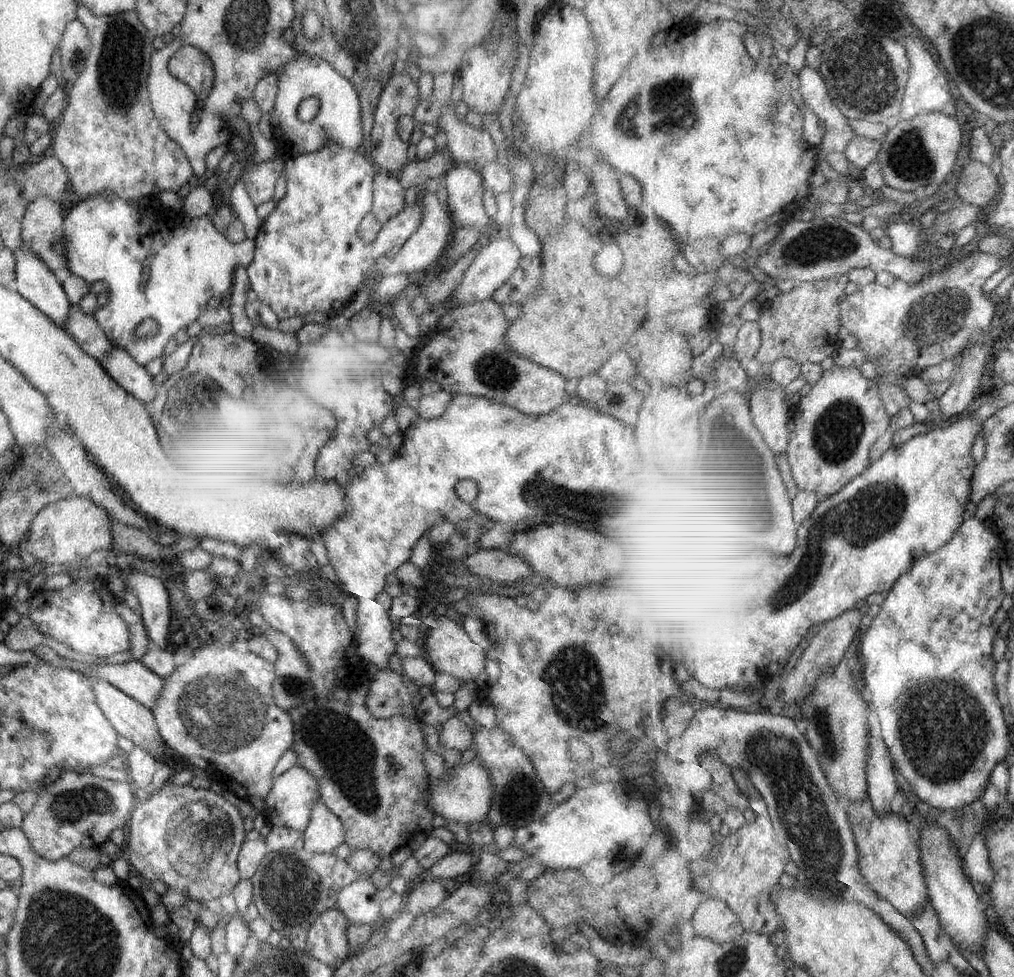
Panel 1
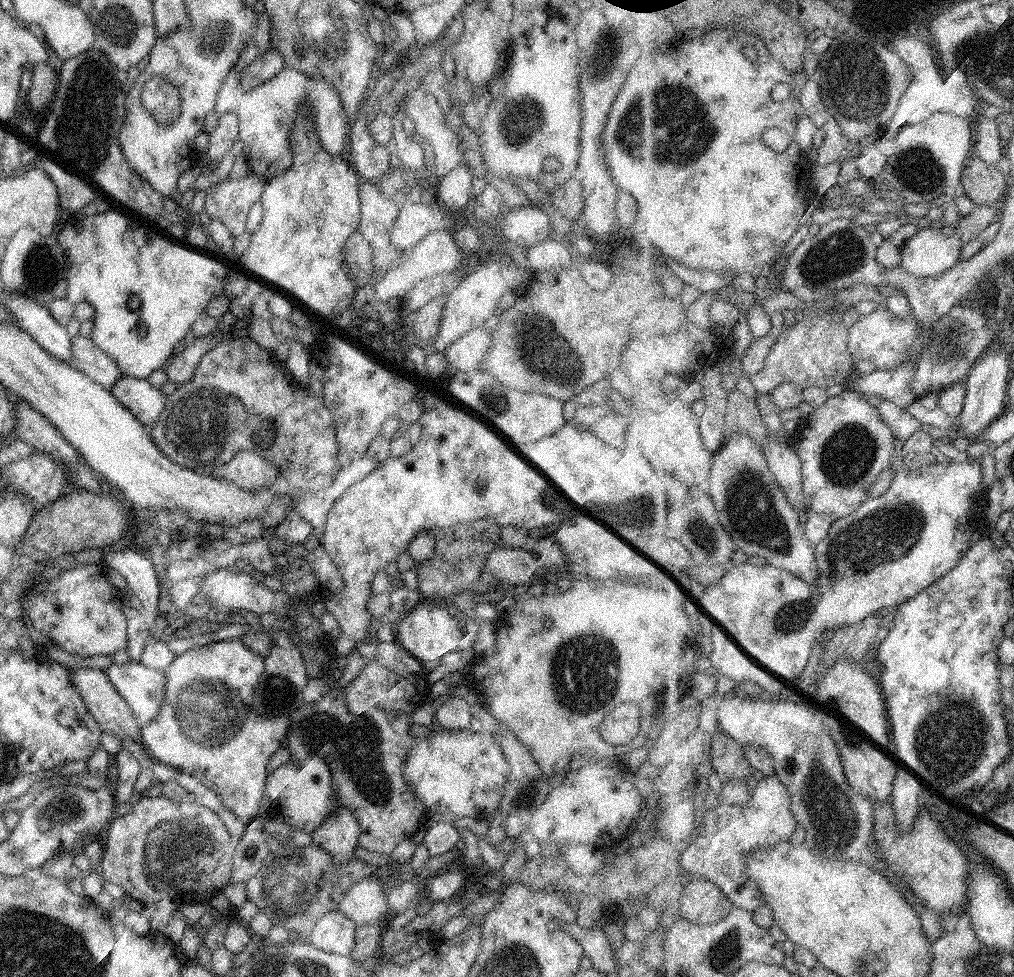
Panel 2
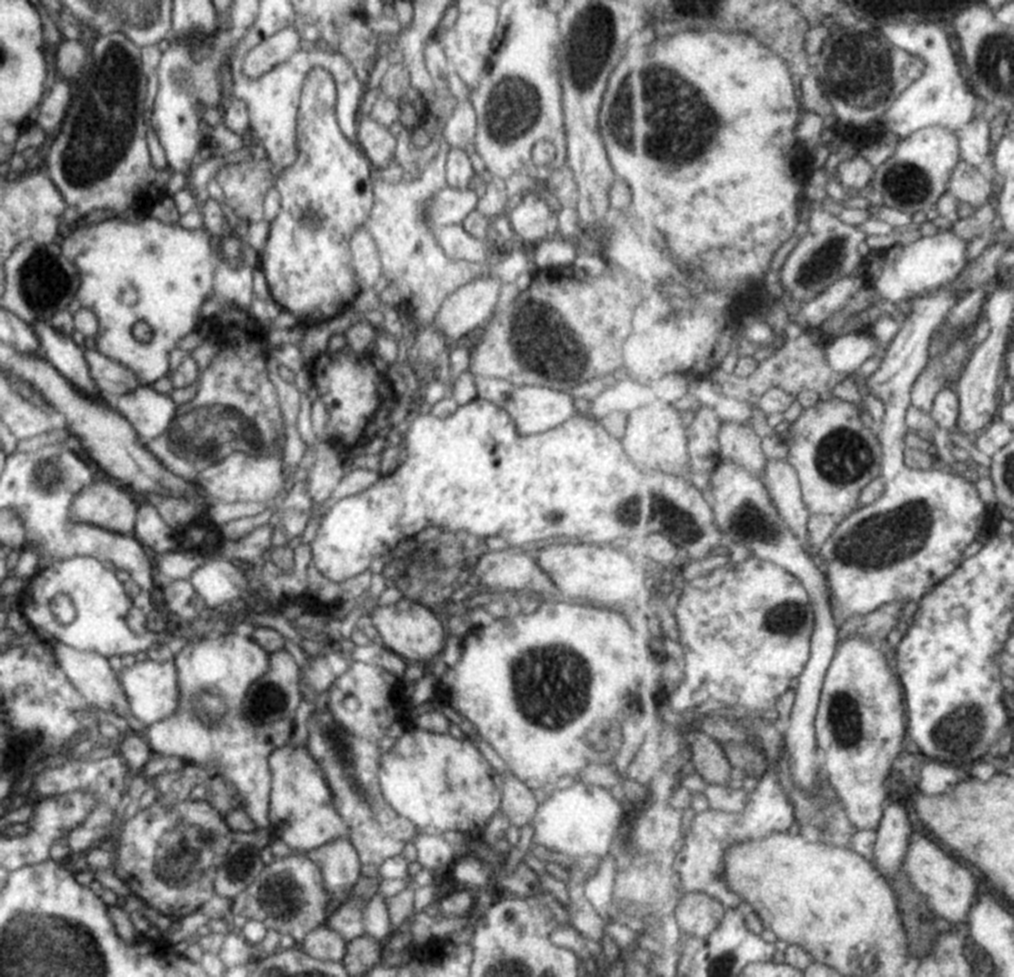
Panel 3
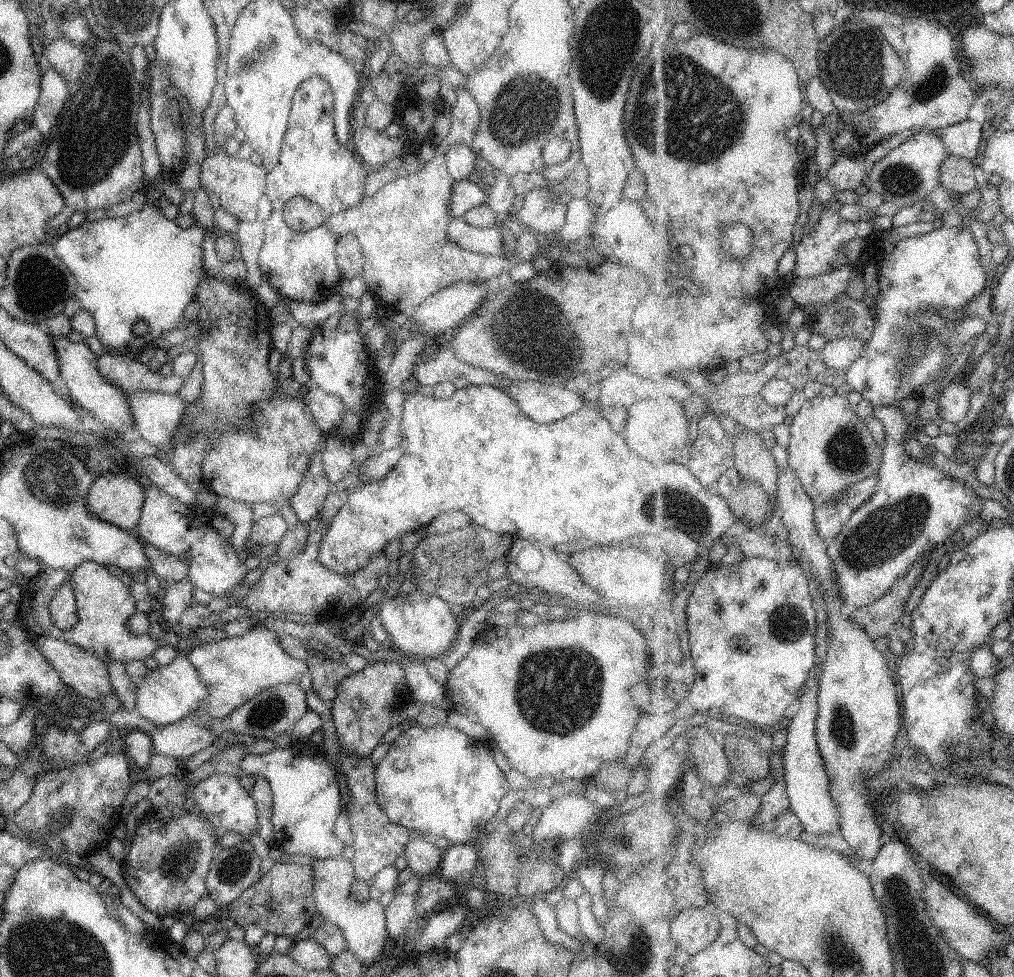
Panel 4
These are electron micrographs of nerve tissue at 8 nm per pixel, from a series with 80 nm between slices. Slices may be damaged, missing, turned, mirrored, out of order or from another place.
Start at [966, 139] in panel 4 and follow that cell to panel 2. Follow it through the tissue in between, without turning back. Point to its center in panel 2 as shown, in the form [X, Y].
[988, 147]

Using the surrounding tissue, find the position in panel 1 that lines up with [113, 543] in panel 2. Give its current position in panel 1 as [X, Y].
[114, 549]

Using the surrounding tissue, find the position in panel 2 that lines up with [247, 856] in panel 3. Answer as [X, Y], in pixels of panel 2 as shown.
[254, 847]

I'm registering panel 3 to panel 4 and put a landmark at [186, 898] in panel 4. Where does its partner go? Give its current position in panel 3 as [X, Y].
[187, 898]

